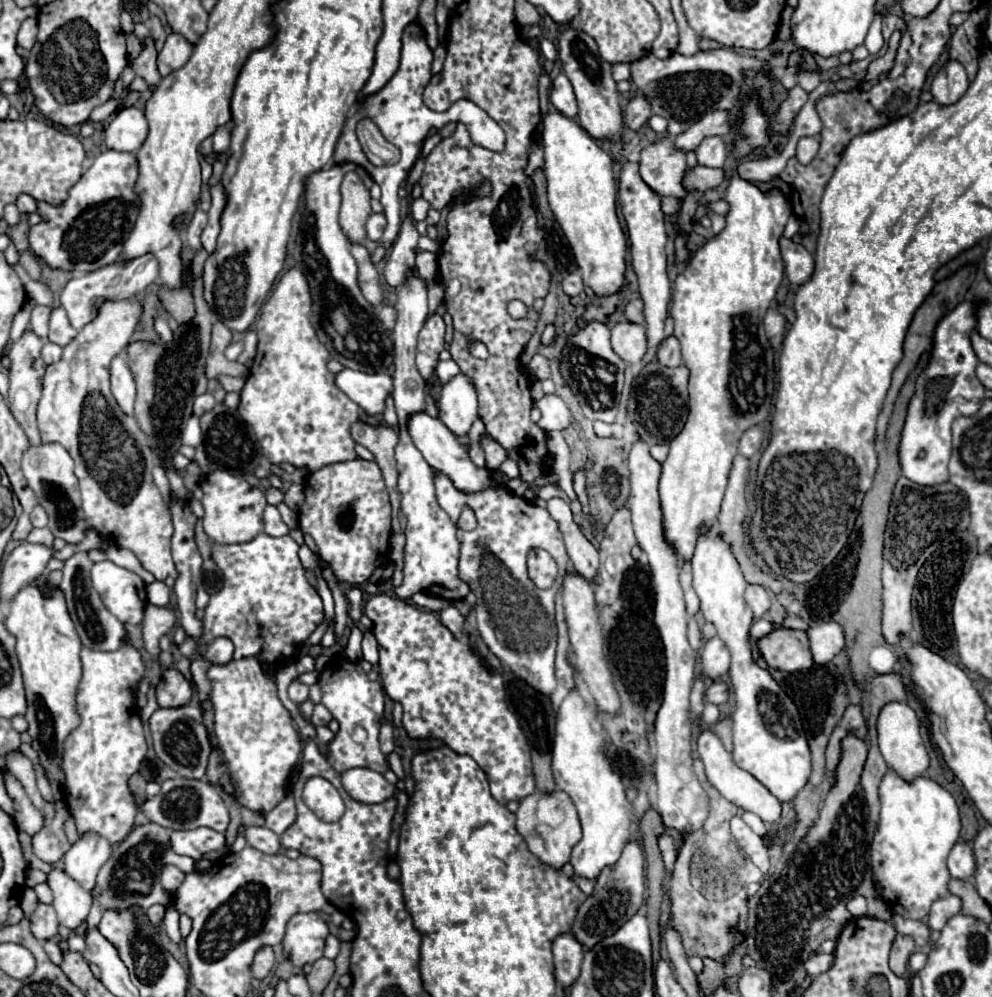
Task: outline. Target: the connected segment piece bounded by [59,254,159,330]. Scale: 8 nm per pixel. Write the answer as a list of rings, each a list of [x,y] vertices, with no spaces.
[[[137,256],[133,260],[115,260],[113,264],[107,264],[105,268],[99,268],[97,272],[87,272],[87,276],[73,278],[61,292],[61,306],[67,310],[69,322],[73,328],[81,330],[87,322],[91,322],[97,314],[97,306],[103,300],[121,300],[131,298],[137,292],[143,292],[159,274],[159,264],[155,256]]]

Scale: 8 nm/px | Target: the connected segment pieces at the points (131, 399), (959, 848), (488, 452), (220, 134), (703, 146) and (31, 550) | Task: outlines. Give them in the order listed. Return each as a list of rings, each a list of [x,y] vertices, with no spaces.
[[[117,354],[113,360],[111,360],[111,366],[109,366],[109,372],[111,372],[111,392],[117,400],[117,404],[121,406],[121,410],[125,414],[133,414],[133,404],[135,404],[135,380],[133,380],[133,374],[129,370],[129,364],[127,360]]]
[[[957,842],[947,858],[947,868],[953,878],[967,880],[975,872],[975,856],[969,842]]]
[[[489,436],[483,440],[483,450],[485,450],[485,466],[493,472],[499,470],[501,462],[505,462],[505,458],[507,458],[507,452]]]
[[[221,126],[213,134],[213,154],[225,154],[227,150],[229,150],[229,126]]]
[[[707,136],[697,146],[697,162],[709,168],[721,168],[727,160],[727,146],[721,136]]]
[[[31,542],[19,544],[3,564],[1,598],[15,596],[33,578],[43,574],[51,556],[53,556],[51,548],[43,544],[31,544]]]

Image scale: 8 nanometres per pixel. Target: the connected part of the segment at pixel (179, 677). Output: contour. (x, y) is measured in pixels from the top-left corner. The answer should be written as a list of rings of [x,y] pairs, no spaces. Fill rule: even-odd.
[[[167,668],[157,684],[157,702],[161,708],[179,708],[193,698],[193,686],[177,668]]]

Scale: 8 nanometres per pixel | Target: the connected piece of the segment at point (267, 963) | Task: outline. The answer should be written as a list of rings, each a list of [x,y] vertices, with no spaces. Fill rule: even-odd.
[[[265,946],[265,948],[261,948],[255,954],[255,960],[253,960],[251,970],[253,970],[253,976],[255,978],[263,980],[271,972],[271,968],[273,968],[273,948],[271,946]]]

